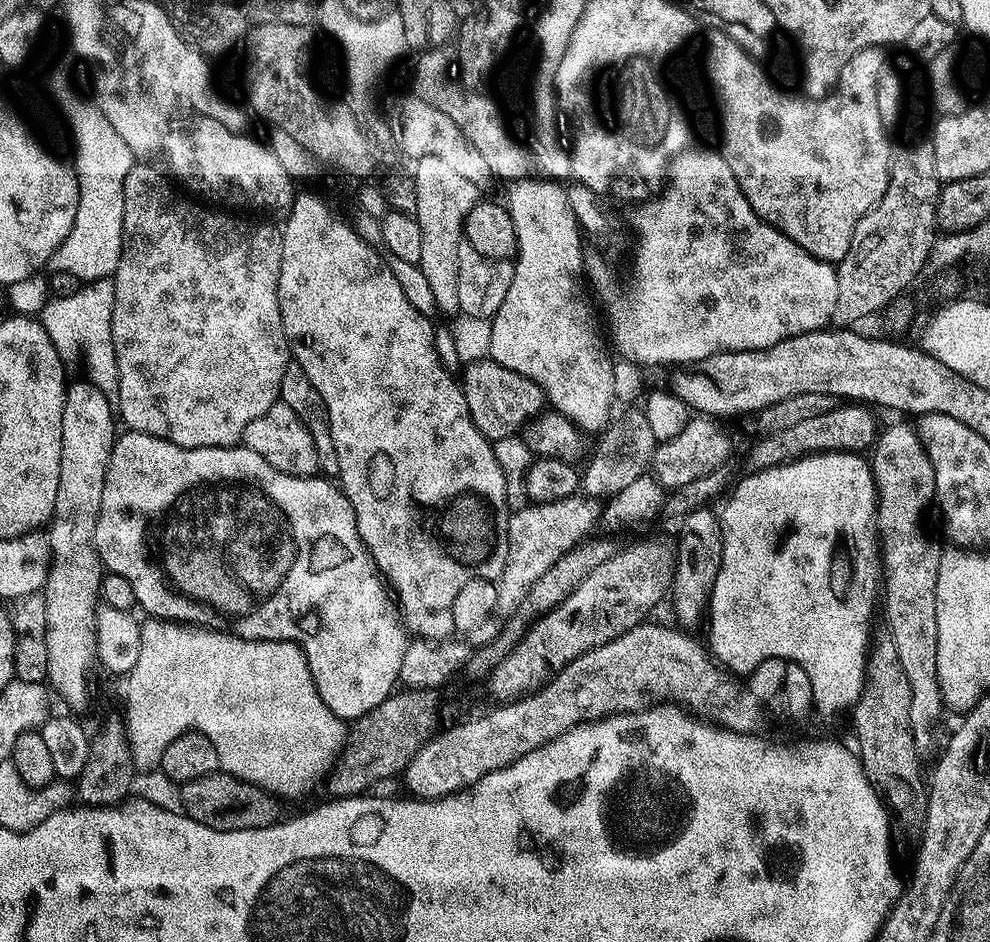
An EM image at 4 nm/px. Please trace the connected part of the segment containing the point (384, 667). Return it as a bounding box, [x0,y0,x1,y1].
[94,430,406,722]

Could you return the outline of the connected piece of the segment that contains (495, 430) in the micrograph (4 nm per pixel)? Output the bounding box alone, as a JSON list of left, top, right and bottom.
[462,358,546,440]

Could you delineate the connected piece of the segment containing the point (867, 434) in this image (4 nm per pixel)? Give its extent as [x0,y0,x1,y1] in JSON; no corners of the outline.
[746,402,878,472]

